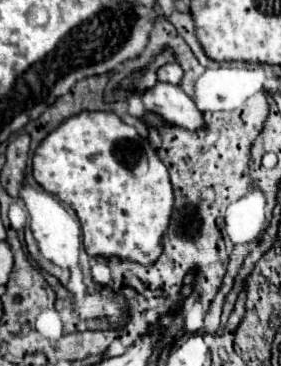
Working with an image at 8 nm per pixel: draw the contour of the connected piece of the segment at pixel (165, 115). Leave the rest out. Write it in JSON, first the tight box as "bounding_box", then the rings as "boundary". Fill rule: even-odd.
{"bounding_box":[141,83,203,129],"boundary":[[[157,83],[151,89],[141,93],[143,105],[147,111],[159,115],[163,121],[183,127],[183,129],[201,129],[203,117],[201,111],[195,107],[191,97],[187,97],[179,85],[171,83]]]}

